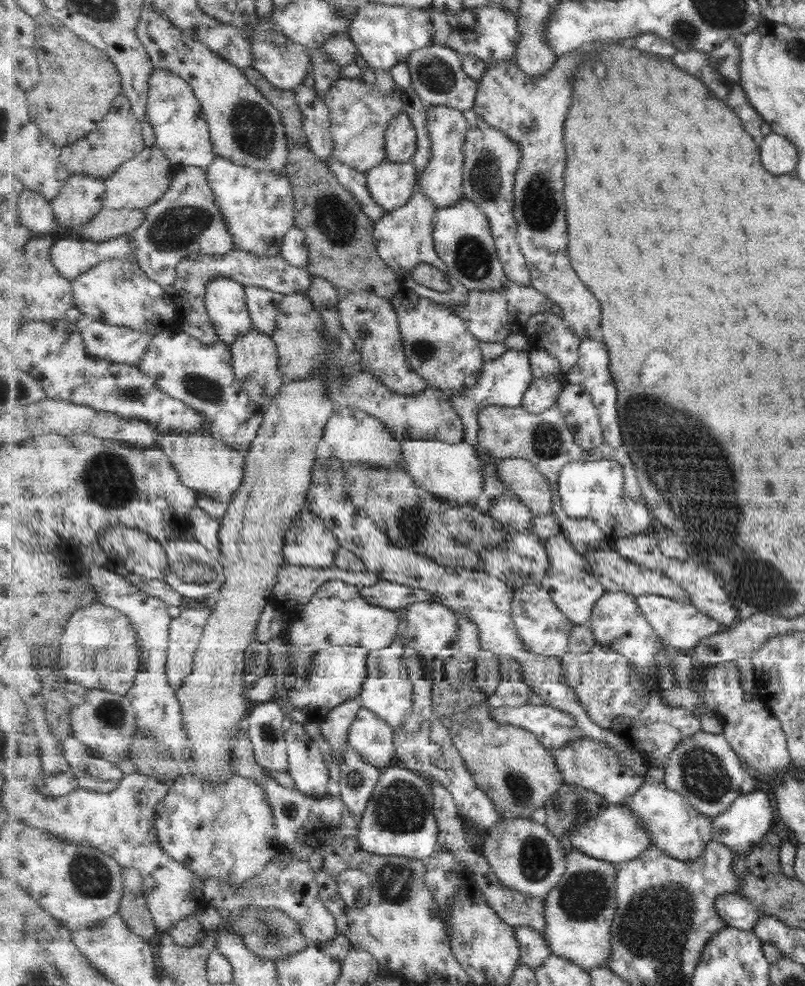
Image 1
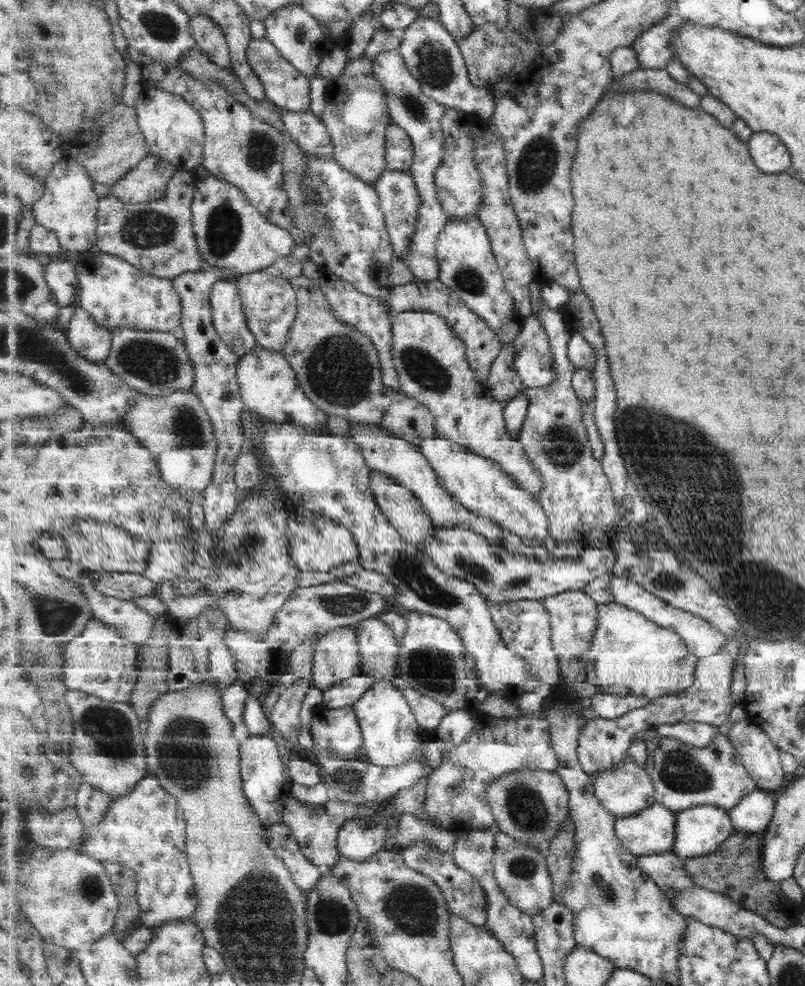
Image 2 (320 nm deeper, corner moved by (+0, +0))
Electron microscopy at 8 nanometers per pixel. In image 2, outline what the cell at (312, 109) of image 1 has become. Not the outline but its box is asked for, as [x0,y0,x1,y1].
[248,38,311,112]

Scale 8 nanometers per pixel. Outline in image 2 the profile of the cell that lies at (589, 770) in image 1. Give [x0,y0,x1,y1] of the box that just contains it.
[593,761,656,817]

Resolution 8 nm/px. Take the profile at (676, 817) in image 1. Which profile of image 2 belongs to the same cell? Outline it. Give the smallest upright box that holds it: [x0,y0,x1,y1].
[671,805,736,859]

